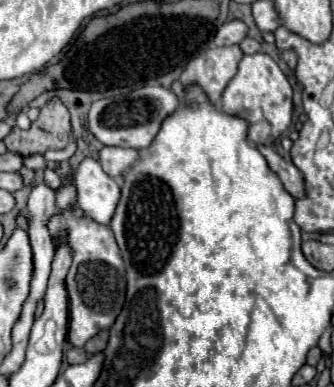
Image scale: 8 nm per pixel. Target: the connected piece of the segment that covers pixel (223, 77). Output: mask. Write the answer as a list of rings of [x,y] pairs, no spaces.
[[[238,45],[212,47],[204,55],[188,63],[180,81],[186,85],[196,81],[206,91],[206,95],[212,99],[212,103],[218,103],[228,81],[236,75],[236,69],[242,57],[244,53]]]

